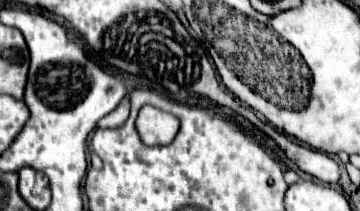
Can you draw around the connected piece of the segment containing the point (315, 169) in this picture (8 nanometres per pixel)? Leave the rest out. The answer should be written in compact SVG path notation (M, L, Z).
M286 139L282 141L280 147L288 155L288 159L298 165L300 171L316 177L322 183L330 183L330 185L338 183L340 165L330 155L326 155L322 151L316 151L316 149L310 149L310 147L304 147L300 143L290 143Z

